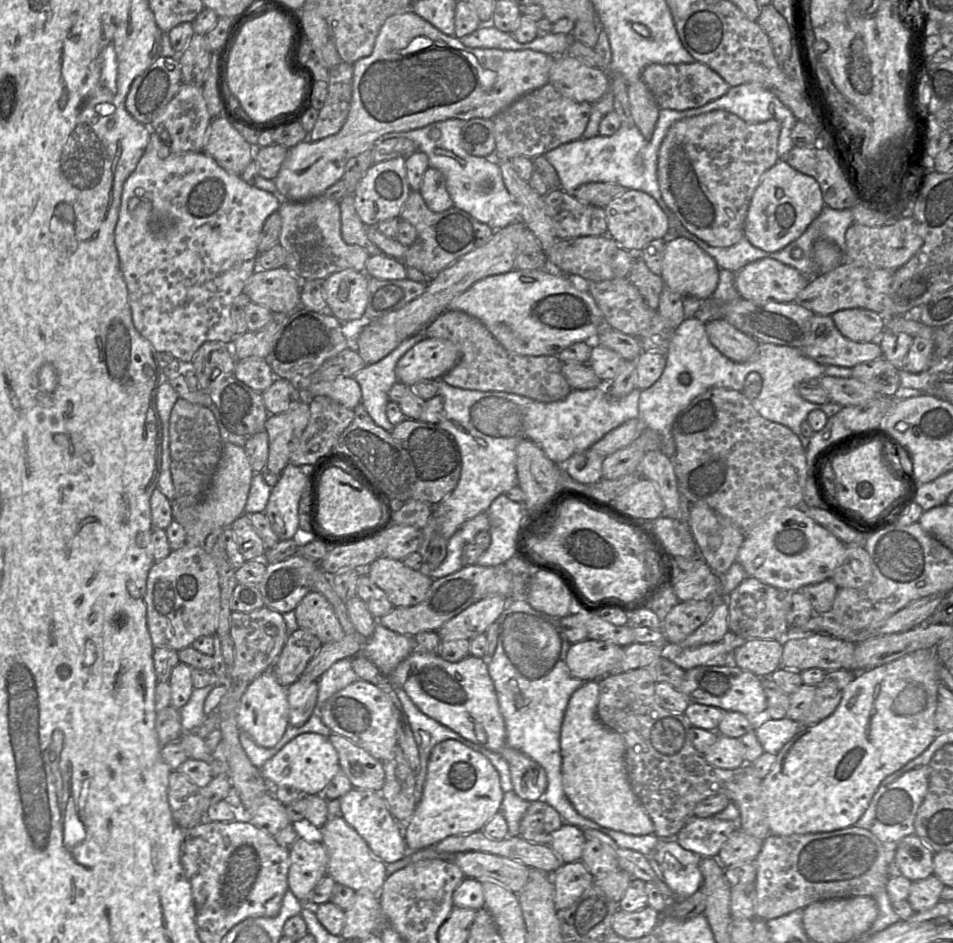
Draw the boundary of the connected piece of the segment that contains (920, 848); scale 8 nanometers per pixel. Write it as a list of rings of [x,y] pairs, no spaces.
[[[915,834],[902,838],[896,848],[894,870],[910,881],[933,875],[934,852]]]

